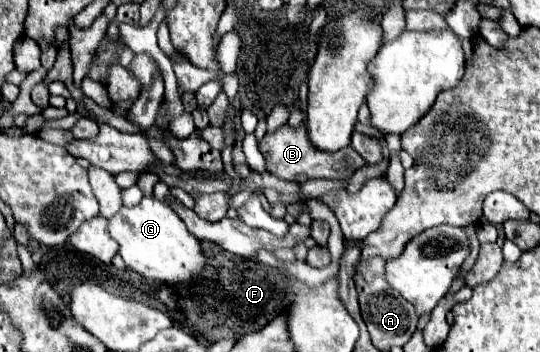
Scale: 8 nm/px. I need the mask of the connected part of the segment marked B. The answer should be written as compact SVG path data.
M306 116L303 124L299 128L291 128L289 124L281 126L273 134L265 134L265 138L259 144L265 160L267 160L267 170L283 180L293 180L293 182L305 182L309 178L333 178L333 180L347 180L355 170L365 166L367 162L351 148L341 148L339 152L325 152L313 146L307 134Z

